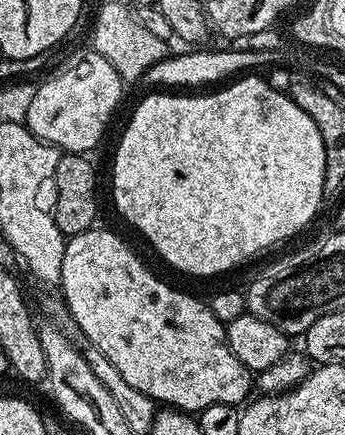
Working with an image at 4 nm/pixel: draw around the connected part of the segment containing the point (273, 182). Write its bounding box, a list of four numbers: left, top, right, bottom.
[113,75,325,277]

